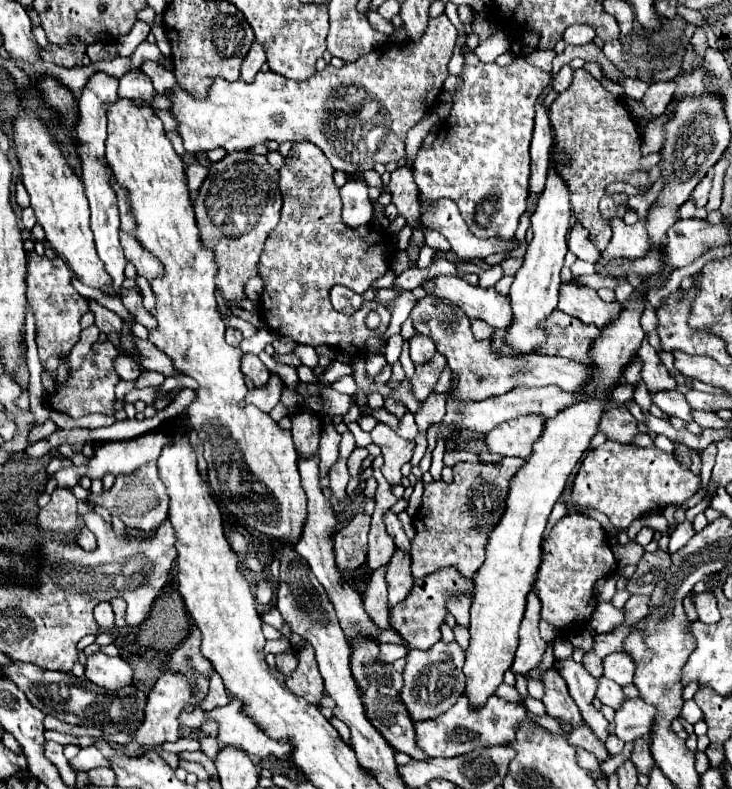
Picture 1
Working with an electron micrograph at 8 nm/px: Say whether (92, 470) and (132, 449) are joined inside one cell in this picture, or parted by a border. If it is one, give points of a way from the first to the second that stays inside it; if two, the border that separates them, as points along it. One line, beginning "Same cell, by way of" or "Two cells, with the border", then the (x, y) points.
Same cell, by way of (112, 461)

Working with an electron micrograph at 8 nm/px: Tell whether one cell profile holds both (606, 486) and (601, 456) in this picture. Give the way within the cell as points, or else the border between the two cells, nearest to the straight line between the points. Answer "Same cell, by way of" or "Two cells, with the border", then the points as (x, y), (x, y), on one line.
Same cell, by way of (599, 484)

